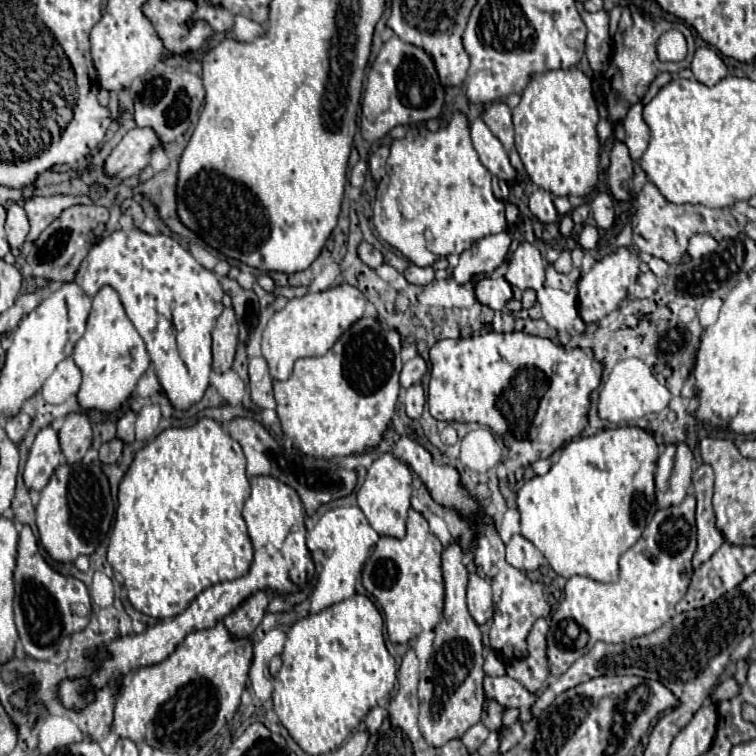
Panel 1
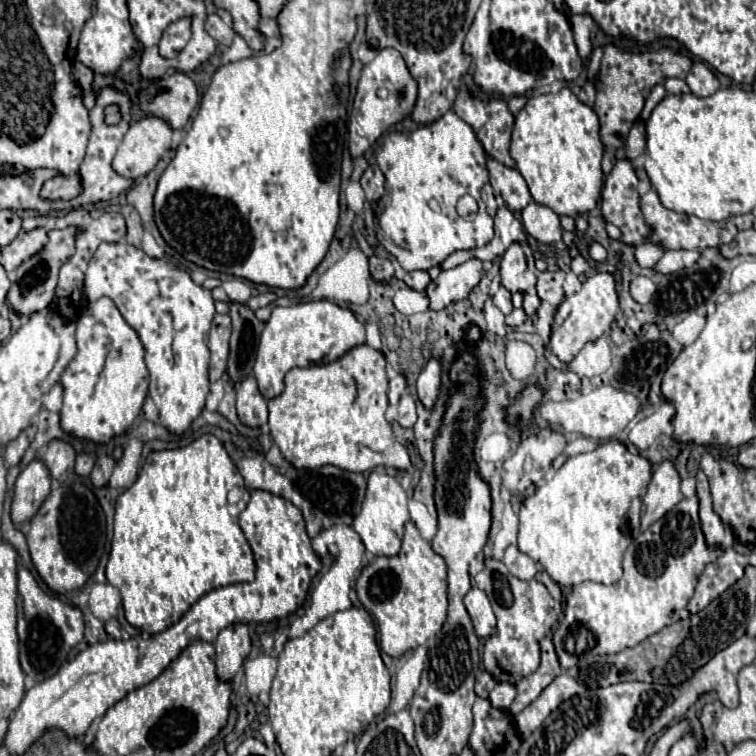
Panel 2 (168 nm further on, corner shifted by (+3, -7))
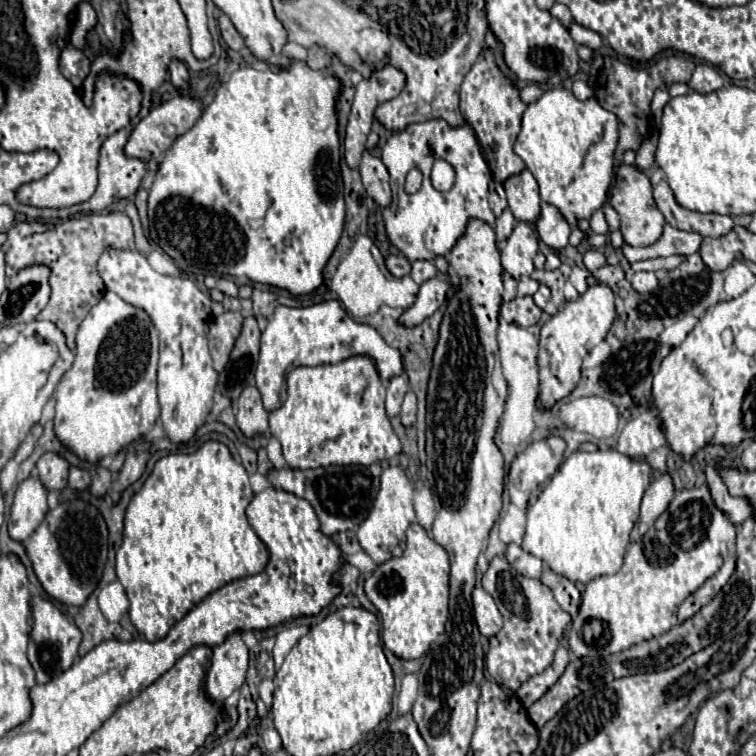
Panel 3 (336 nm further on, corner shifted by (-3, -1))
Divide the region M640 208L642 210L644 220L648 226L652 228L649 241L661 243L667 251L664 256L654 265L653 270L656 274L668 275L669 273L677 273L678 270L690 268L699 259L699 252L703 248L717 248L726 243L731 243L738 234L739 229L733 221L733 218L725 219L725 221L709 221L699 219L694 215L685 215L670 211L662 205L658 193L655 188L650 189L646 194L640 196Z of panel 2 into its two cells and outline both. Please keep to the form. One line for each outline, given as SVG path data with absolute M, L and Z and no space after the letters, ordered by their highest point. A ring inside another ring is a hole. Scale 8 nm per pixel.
M655 188L650 189L646 194L640 196L640 208L642 210L644 220L648 226L652 228L649 241L661 243L667 250L703 250L703 248L717 248L726 243L731 243L738 234L739 229L733 221L733 218L725 219L725 221L709 221L699 219L694 215L685 215L670 211L662 205L658 193Z
M667 250L664 256L654 265L653 270L656 274L668 275L677 273L678 270L690 268L699 259L699 250Z

